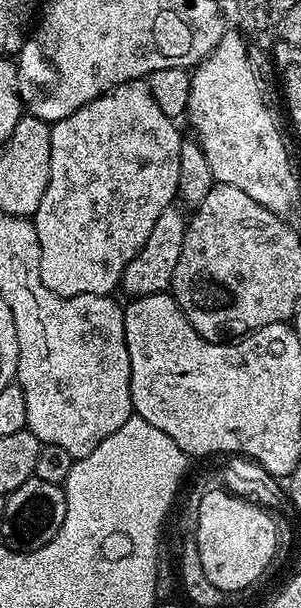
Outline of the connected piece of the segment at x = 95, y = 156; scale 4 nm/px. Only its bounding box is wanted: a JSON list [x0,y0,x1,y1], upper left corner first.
[32,80,183,298]

